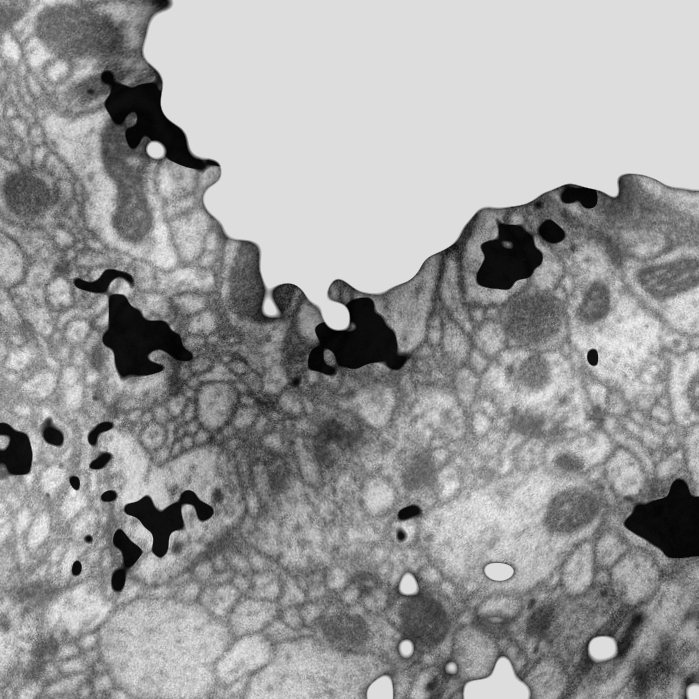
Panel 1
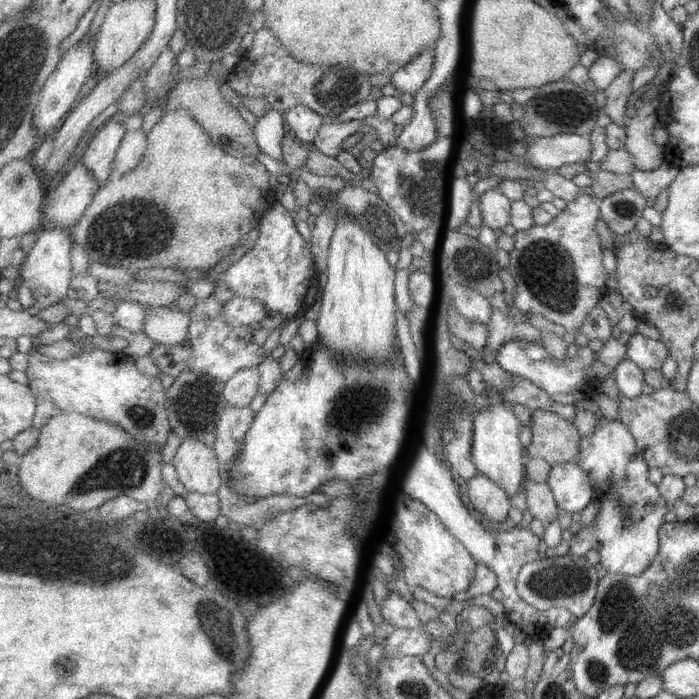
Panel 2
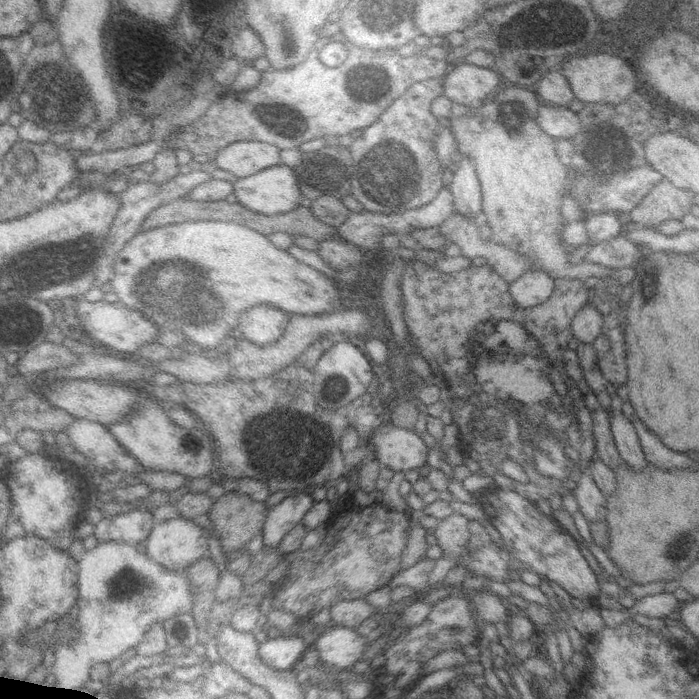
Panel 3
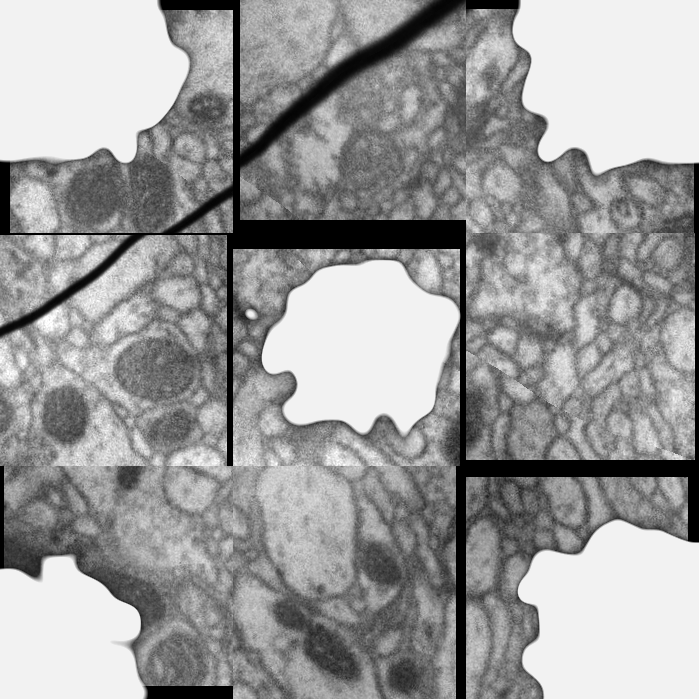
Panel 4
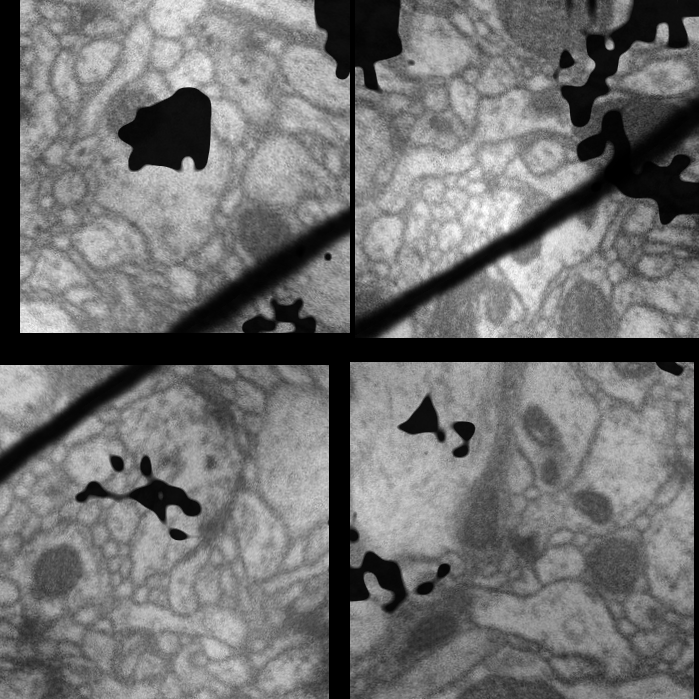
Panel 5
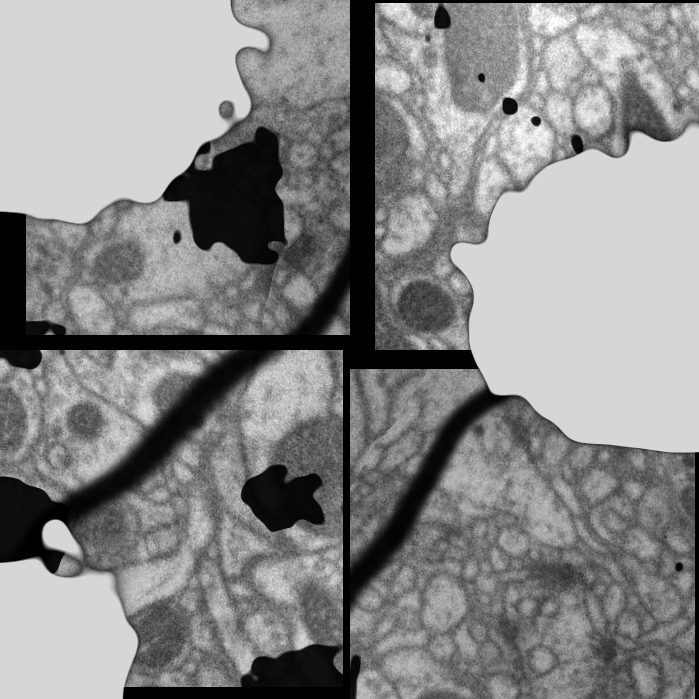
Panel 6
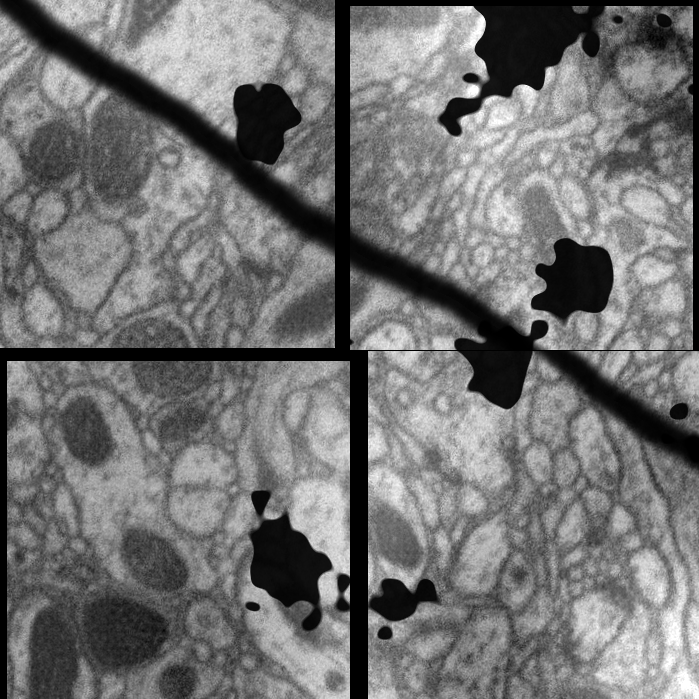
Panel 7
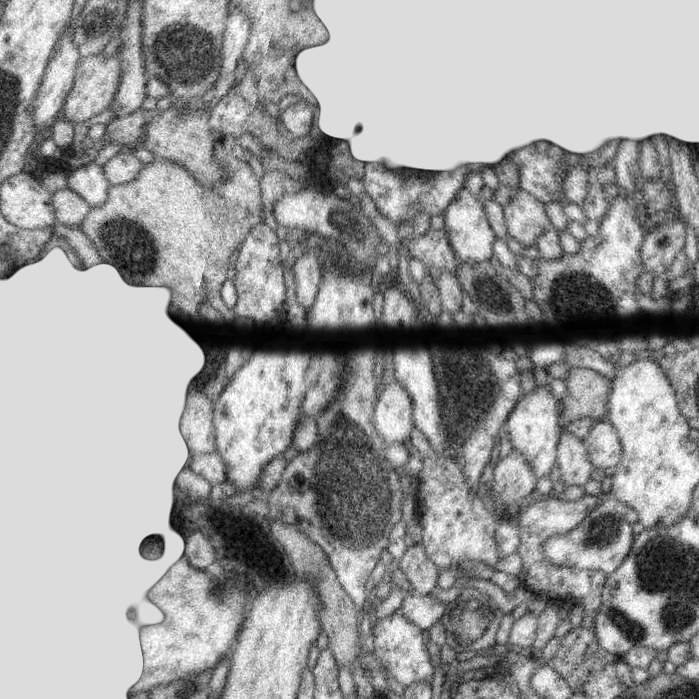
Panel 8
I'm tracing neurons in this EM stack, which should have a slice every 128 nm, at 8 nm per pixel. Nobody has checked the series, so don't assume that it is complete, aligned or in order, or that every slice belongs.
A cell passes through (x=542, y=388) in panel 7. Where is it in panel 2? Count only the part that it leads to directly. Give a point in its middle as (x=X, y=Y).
(x=554, y=440)

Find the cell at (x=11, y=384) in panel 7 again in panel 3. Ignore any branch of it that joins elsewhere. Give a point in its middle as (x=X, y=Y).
(x=447, y=4)

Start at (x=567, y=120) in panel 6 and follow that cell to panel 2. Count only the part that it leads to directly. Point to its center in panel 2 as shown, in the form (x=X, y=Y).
(x=539, y=500)

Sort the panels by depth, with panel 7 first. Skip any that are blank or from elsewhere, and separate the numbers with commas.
7, 4, 3, 6, 1, 5, 8, 2

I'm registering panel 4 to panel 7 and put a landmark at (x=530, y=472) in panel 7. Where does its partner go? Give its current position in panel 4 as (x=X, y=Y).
(x=496, y=502)

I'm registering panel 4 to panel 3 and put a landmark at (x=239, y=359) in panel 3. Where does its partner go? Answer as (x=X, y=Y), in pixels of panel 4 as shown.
(x=396, y=482)

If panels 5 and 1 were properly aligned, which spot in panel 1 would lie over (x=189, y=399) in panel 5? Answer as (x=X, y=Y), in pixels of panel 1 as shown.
(x=222, y=525)

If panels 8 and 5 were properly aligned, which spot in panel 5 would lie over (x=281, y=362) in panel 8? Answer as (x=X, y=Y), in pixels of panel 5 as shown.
(x=615, y=658)

